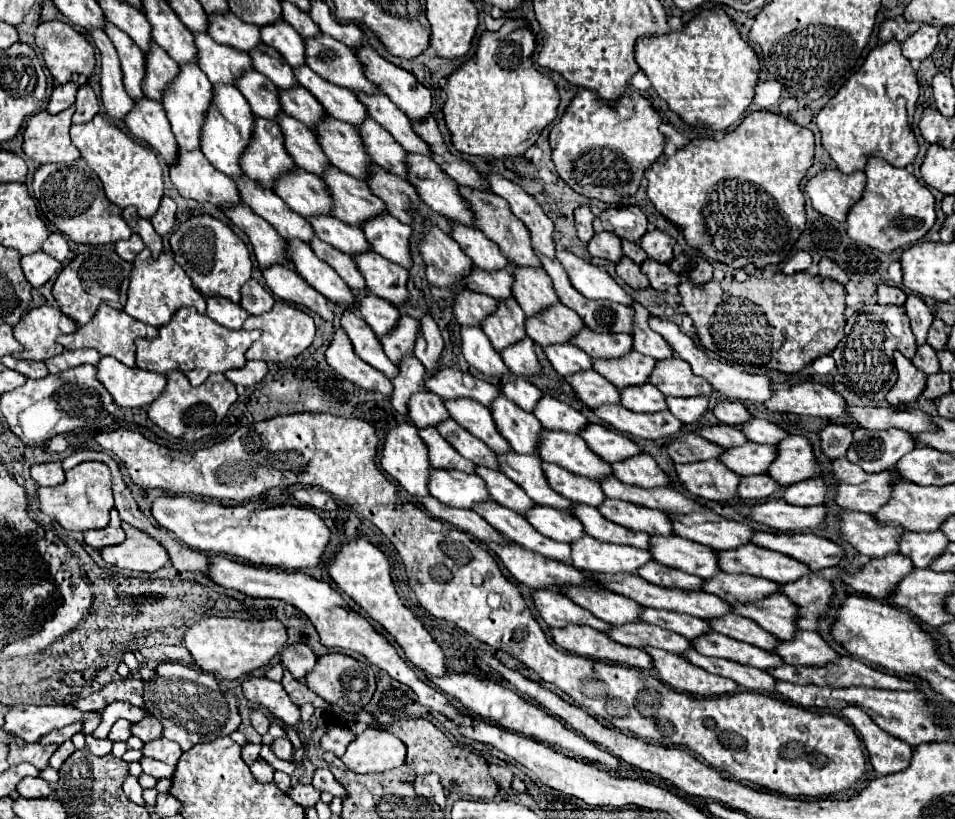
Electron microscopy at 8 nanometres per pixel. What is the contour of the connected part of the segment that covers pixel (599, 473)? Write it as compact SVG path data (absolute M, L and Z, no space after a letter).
M540 431L540 445L538 455L542 461L556 463L570 473L600 479L612 475L612 469L606 461L600 461L594 453L588 451L584 439L580 435L562 433L562 431Z

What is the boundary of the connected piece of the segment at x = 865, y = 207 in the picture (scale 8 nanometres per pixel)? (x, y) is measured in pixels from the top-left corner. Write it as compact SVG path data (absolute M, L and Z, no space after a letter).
M870 159L866 165L866 191L860 203L856 203L846 219L848 237L856 243L864 243L884 253L920 241L934 225L934 197L912 173L898 169L880 159Z

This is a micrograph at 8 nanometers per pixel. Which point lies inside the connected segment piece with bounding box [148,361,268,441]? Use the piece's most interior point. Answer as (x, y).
(183, 411)

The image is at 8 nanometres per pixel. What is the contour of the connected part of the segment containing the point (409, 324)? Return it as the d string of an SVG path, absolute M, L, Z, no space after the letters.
M402 315L396 327L380 337L382 349L388 355L388 359L398 365L404 359L404 355L412 353L416 333L418 333L418 321L412 319L410 315Z

